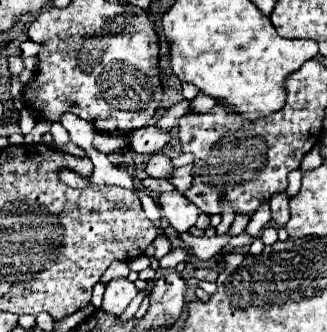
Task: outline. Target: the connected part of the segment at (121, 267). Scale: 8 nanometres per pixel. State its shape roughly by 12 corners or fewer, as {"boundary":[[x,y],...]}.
{"boundary":[[116,261],[104,271],[100,283],[126,279],[130,273],[126,261]]}

